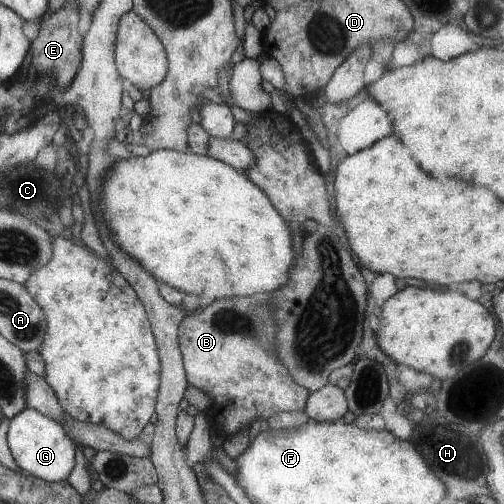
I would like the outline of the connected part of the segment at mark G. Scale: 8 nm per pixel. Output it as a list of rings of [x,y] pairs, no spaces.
[[[25,407],[20,413],[10,419],[6,444],[15,465],[25,474],[43,480],[43,482],[58,482],[67,479],[74,466],[74,450],[71,440],[66,436],[64,429],[45,418],[34,409]]]

